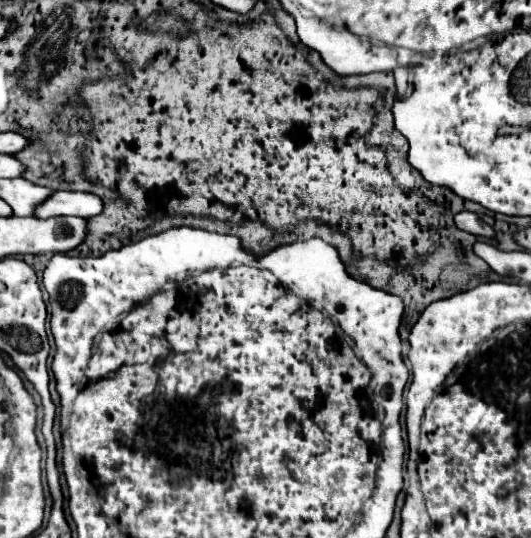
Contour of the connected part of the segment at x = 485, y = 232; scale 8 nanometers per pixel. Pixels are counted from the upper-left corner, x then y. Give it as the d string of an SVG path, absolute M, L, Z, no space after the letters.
M459 212L455 216L455 226L463 232L469 232L473 236L479 236L479 238L493 238L495 236L495 230L483 222L477 214L473 212Z

